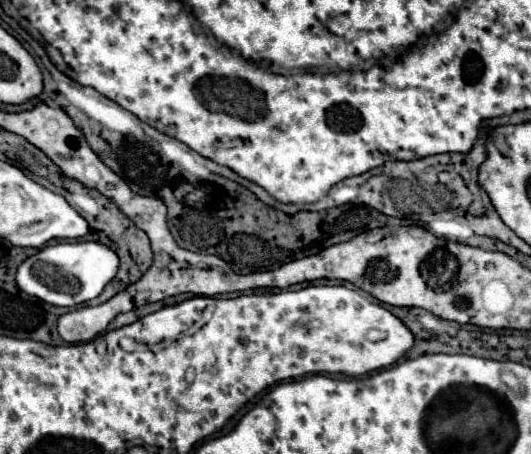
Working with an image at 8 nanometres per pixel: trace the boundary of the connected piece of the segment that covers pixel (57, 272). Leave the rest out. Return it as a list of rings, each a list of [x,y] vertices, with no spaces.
[[[63,242],[45,246],[17,268],[17,284],[23,292],[55,306],[77,306],[97,298],[117,276],[119,256],[101,242]]]

